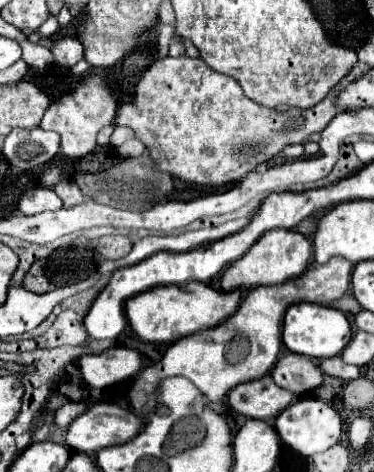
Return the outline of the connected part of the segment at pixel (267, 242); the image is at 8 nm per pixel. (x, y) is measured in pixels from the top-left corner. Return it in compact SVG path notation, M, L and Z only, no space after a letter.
M285 228L269 230L251 246L251 250L245 256L241 256L223 272L221 288L229 292L235 288L255 288L263 284L287 282L291 278L301 276L307 270L309 258L311 258L311 242L303 234Z

